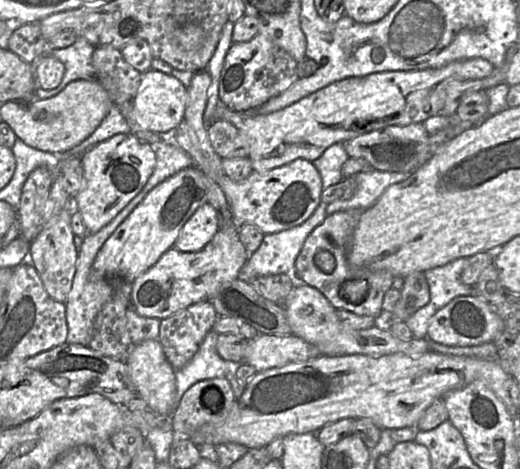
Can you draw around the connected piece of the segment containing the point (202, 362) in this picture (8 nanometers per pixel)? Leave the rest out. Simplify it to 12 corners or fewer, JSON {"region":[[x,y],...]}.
{"region":[[211,330],[193,358],[175,371],[174,408],[197,382],[231,375]]}

